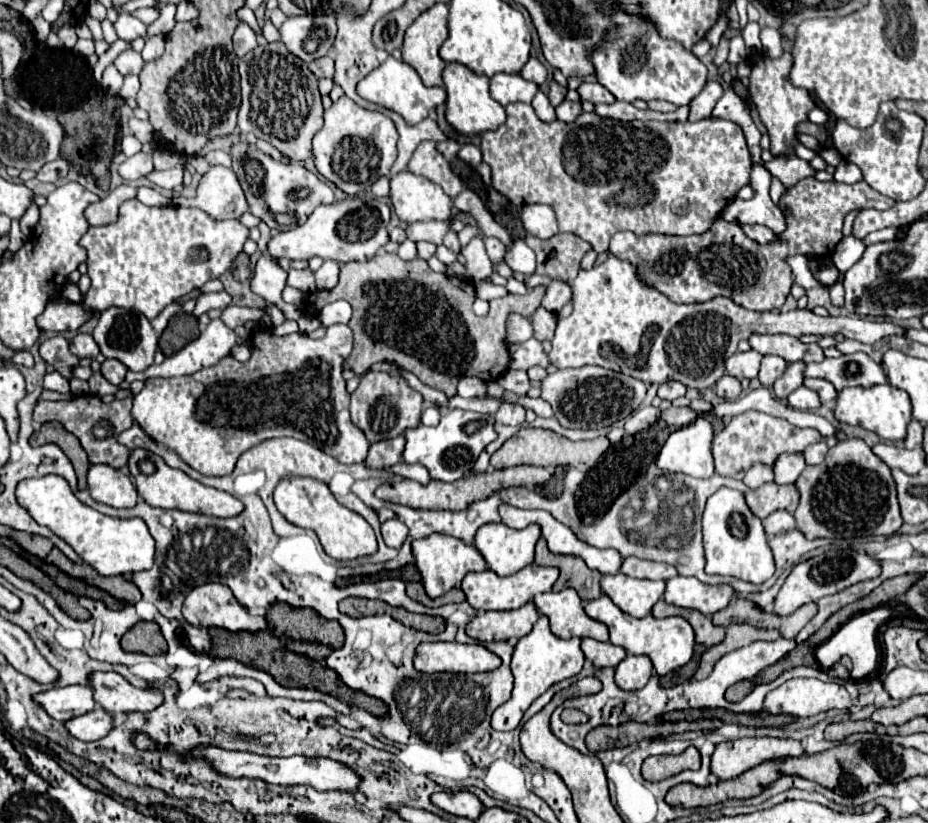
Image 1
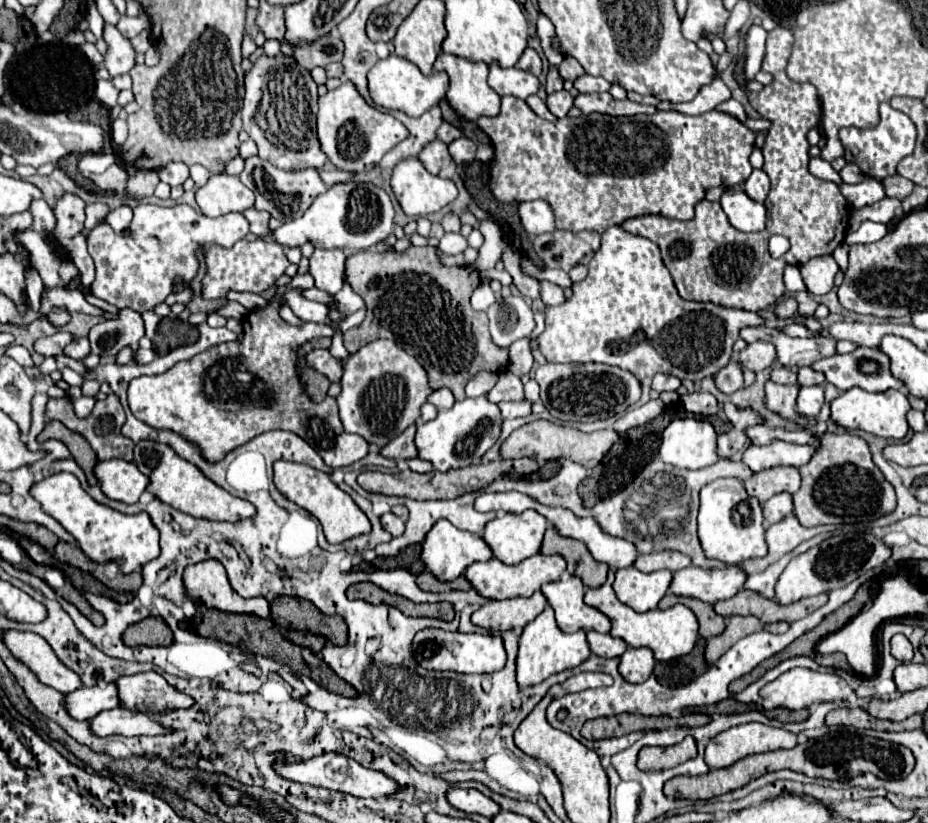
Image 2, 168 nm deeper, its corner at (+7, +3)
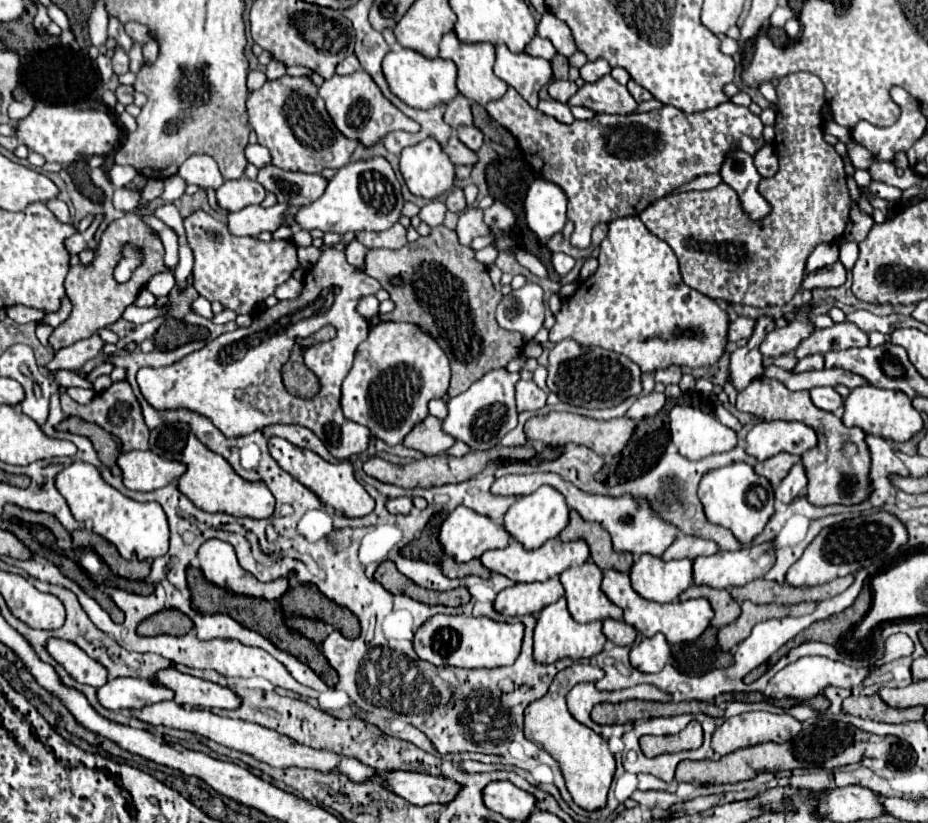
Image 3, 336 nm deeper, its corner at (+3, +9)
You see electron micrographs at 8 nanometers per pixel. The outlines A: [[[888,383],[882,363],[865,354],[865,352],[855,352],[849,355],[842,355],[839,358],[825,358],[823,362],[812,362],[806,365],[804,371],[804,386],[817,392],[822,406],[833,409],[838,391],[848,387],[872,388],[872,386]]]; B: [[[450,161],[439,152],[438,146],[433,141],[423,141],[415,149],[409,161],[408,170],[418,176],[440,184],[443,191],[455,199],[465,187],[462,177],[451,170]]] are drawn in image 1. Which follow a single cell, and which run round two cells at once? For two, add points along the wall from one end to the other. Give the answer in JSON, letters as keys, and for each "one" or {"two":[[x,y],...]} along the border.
{"A":{"two":[[804,377],[824,378],[838,390]]},"B":"one"}

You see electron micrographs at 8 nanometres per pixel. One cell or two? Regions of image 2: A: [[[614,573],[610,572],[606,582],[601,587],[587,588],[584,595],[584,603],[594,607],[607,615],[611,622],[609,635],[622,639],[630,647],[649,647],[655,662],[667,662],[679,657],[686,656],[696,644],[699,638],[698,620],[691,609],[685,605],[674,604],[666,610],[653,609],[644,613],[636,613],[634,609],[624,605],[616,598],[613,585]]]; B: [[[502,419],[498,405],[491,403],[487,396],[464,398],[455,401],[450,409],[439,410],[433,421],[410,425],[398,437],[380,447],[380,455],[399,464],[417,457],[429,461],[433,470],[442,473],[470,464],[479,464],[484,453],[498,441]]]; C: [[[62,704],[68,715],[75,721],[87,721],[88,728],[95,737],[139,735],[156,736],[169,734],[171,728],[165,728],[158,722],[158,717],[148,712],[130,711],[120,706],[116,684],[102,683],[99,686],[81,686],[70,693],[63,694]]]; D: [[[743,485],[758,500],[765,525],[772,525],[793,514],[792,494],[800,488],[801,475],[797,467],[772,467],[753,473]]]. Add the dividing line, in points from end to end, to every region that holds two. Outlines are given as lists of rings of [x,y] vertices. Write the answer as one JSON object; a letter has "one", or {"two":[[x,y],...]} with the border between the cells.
{"A":"one","B":{"two":[[417,424],[413,436],[417,456]]},"C":{"two":[[119,706],[101,710],[88,720]]},"D":{"two":[[791,494],[786,491],[778,492],[761,506]]}}

